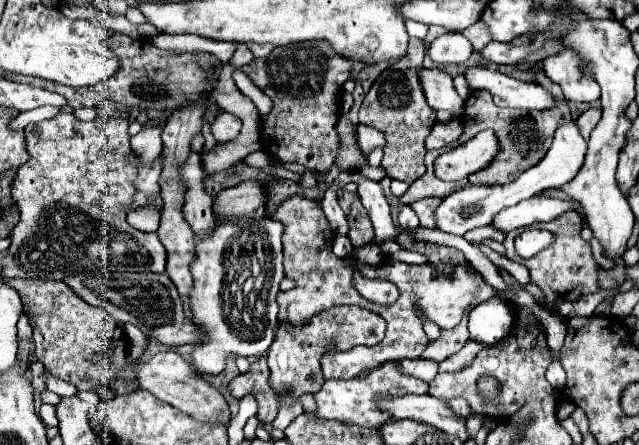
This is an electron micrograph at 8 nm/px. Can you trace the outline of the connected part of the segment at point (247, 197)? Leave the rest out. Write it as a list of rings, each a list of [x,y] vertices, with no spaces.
[[[244,180],[234,188],[222,190],[214,198],[214,214],[218,218],[264,218],[266,216],[266,188],[258,180]]]

